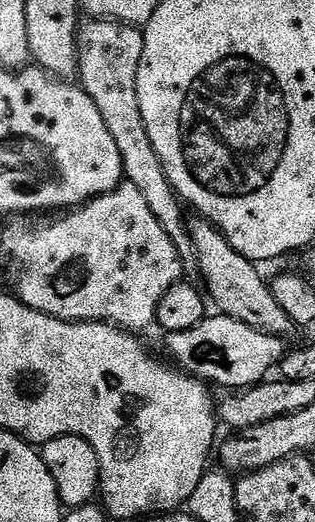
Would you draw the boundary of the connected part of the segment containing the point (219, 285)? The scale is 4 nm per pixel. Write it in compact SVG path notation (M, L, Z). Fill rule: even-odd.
M188 218L185 226L193 241L195 256L199 259L198 274L203 274L203 279L207 282L205 291L210 302L215 302L219 306L216 308L229 318L245 321L245 325L253 325L271 335L287 337L291 330L296 330L297 324L281 309L281 305L277 305L268 280L259 276L260 268L243 255L237 254L227 238L206 219L191 218L195 219Z

